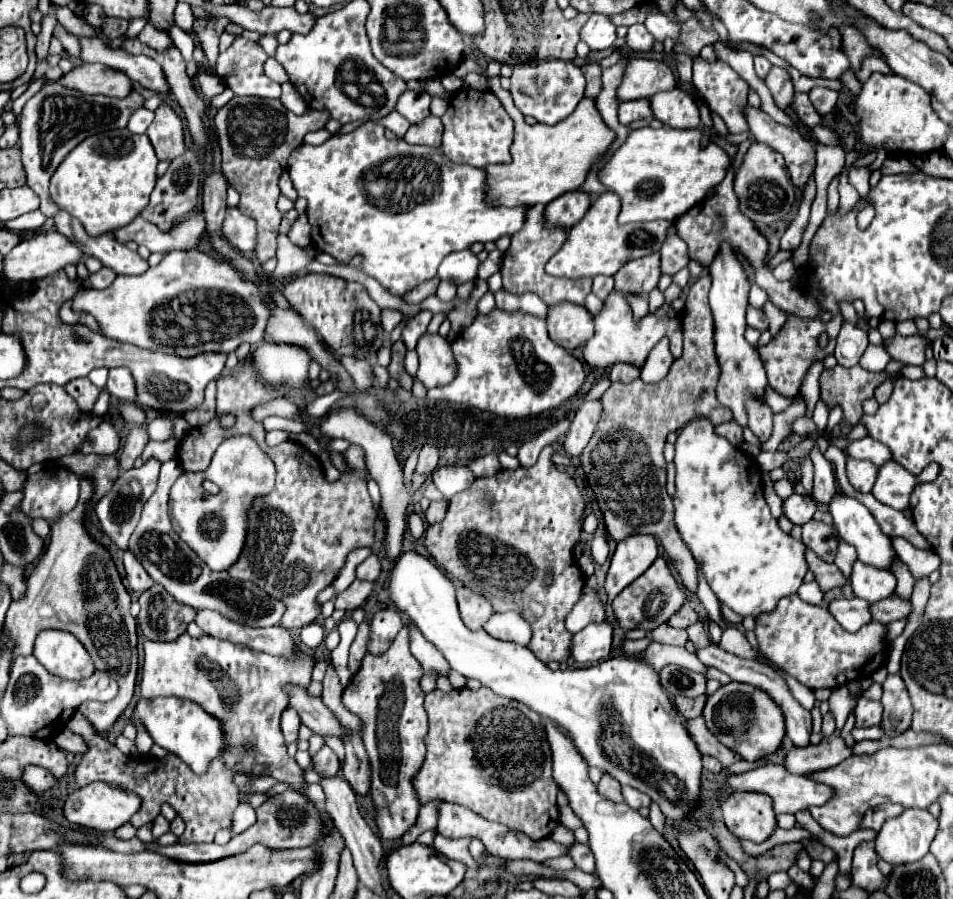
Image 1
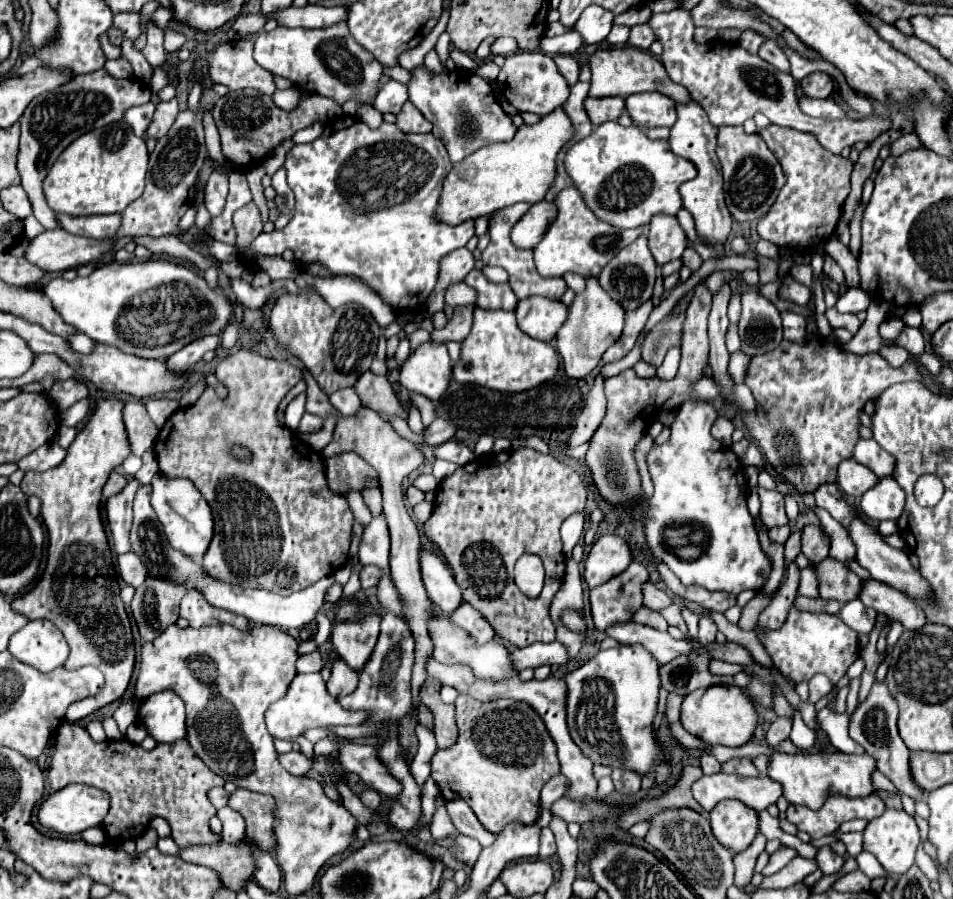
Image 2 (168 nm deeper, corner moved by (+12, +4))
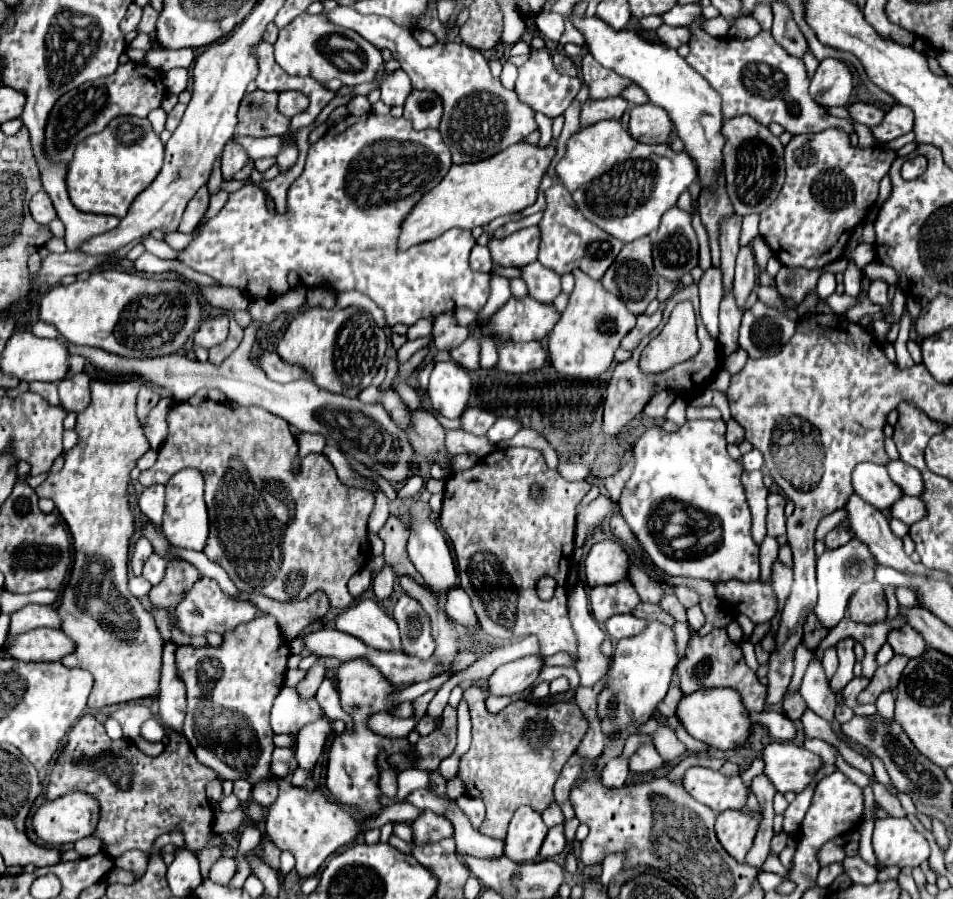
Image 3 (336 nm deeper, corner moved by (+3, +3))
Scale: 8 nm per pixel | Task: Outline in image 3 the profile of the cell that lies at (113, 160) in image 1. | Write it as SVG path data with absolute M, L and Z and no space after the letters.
M119 116L109 126L77 144L67 168L67 192L81 212L123 218L129 206L159 174L163 166L163 142L153 134L147 118Z

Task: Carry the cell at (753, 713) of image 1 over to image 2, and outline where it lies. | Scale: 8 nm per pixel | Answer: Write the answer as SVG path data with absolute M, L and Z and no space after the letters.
M714 685L707 689L692 691L684 697L680 709L680 723L688 733L702 739L704 743L740 747L752 739L758 715L752 701L742 693L742 689L728 685Z

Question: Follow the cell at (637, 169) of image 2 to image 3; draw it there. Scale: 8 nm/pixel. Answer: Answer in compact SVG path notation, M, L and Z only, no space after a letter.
M605 120L605 122L597 122L595 126L583 128L581 134L569 138L567 154L557 164L557 176L561 184L571 192L577 208L583 212L583 216L589 222L597 224L601 230L607 230L609 234L613 234L623 242L633 242L657 230L661 214L677 206L679 196L695 182L697 166L689 158L689 154L673 152L669 144L637 142L621 122Z

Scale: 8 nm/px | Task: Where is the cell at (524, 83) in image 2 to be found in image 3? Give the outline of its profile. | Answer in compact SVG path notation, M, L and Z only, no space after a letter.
M533 50L531 52L529 60L519 68L519 76L517 76L517 84L515 84L515 92L517 92L519 100L523 104L531 106L535 112L543 112L549 118L561 116L569 108L569 104L573 102L573 98L577 96L579 90L581 90L581 80L559 74L555 70L551 54L547 50Z

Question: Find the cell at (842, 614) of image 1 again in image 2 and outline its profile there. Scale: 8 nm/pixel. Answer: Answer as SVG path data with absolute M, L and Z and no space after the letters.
M854 599L854 601L846 603L846 605L842 605L840 617L856 633L870 635L872 629L874 629L874 625L876 625L878 613L874 613L874 609L868 609L860 599Z

